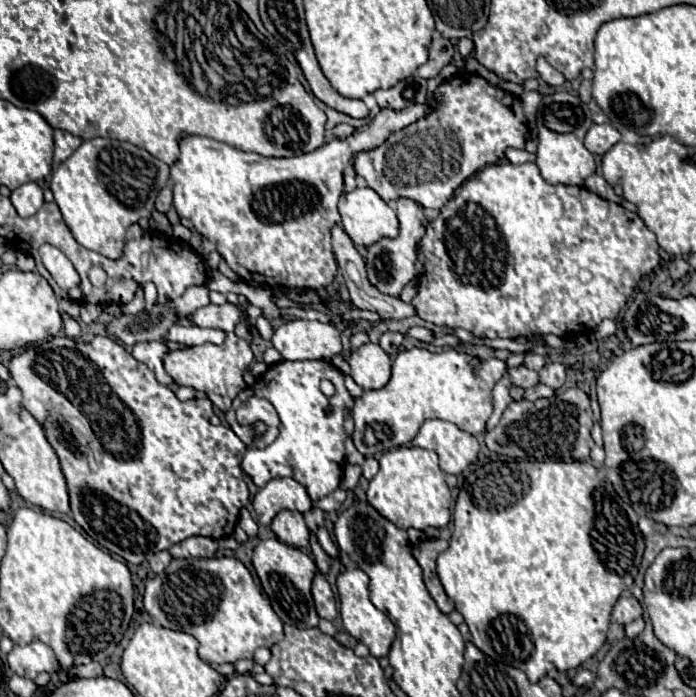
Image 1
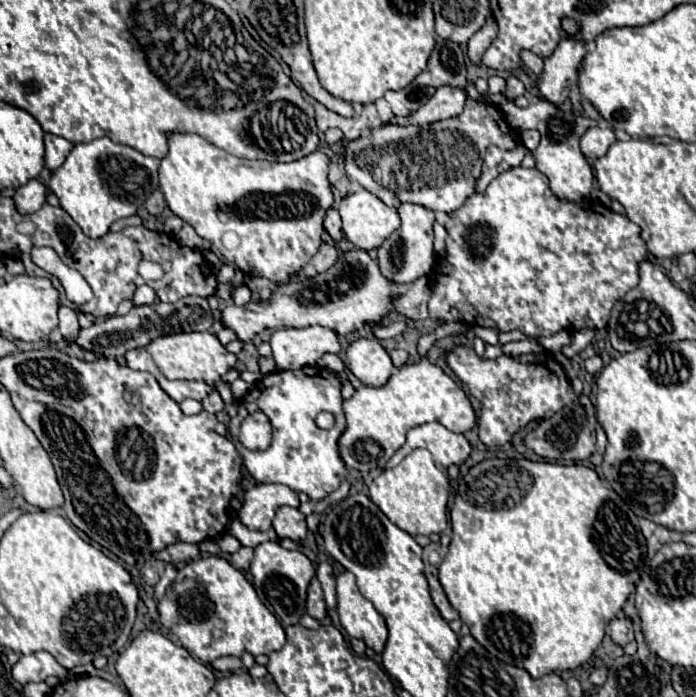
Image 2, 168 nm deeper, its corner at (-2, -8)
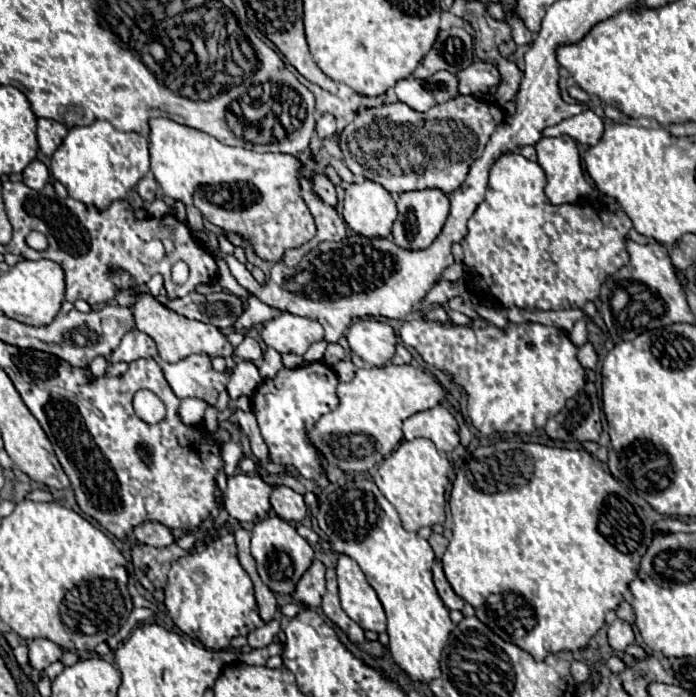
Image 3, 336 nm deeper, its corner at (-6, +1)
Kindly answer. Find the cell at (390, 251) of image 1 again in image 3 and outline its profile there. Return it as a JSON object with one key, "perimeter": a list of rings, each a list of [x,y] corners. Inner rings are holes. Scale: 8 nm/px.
{"perimeter":[[[438,188],[402,192],[398,198],[398,218],[392,228],[394,242],[402,244],[402,248],[428,248],[440,234],[442,226],[446,224],[448,210],[450,210],[450,200]]]}

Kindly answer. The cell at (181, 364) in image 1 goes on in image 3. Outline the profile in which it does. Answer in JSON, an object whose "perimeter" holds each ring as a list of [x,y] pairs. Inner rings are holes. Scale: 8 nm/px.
{"perimeter":[[[140,292],[136,294],[136,302],[132,304],[132,310],[134,310],[134,324],[138,330],[146,332],[158,346],[158,352],[160,356],[166,360],[166,362],[178,362],[190,354],[208,354],[208,356],[232,356],[234,354],[234,348],[232,344],[226,340],[226,336],[214,328],[212,324],[204,324],[204,322],[198,322],[198,320],[188,320],[180,314],[176,314],[174,310],[166,308],[164,304],[160,304],[152,294],[148,292]]]}

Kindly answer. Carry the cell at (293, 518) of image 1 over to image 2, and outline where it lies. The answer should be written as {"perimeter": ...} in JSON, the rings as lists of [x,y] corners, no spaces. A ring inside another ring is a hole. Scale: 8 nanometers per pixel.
{"perimeter":[[[282,507],[282,509],[276,511],[274,531],[278,533],[278,537],[292,539],[296,543],[304,541],[306,535],[308,535],[304,515],[298,509],[290,509],[290,507]]]}

